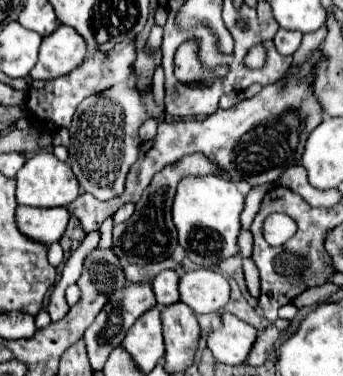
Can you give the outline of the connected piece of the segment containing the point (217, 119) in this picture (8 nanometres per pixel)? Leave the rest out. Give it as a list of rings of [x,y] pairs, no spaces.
[[[320,48],[314,50],[306,62],[298,64],[296,72],[286,72],[278,82],[264,86],[262,92],[254,98],[246,98],[228,110],[218,108],[204,120],[160,122],[158,134],[152,138],[150,144],[142,144],[144,150],[130,168],[124,194],[108,202],[100,202],[92,194],[80,194],[74,202],[68,204],[70,214],[74,214],[82,222],[86,232],[98,230],[100,224],[108,216],[112,216],[122,204],[138,202],[156,172],[192,152],[202,152],[212,158],[222,168],[222,174],[236,182],[246,180],[250,186],[276,182],[286,168],[300,162],[310,132],[324,118],[322,106],[314,102],[314,94],[310,94],[310,86],[306,86],[306,78],[310,78],[310,70],[314,70],[314,62],[318,62],[318,58],[322,58]]]

